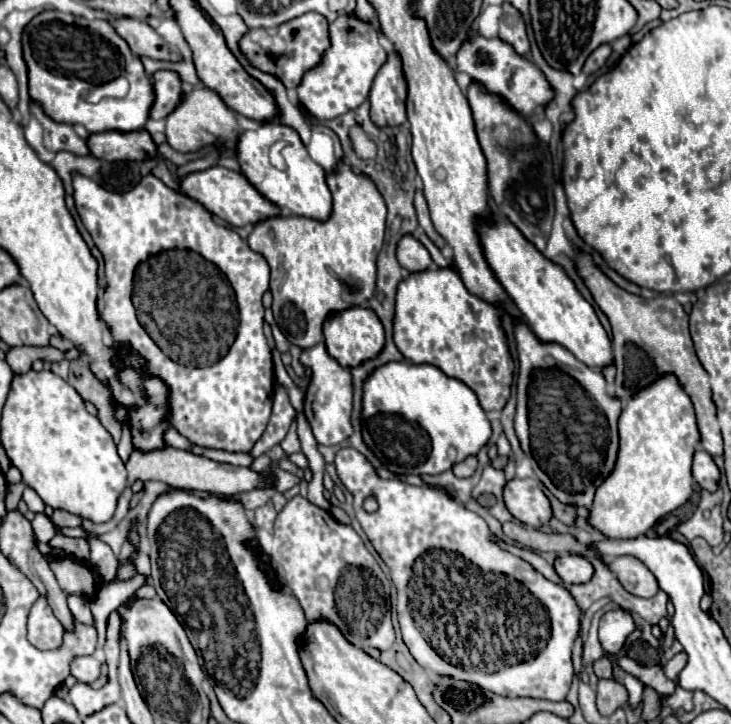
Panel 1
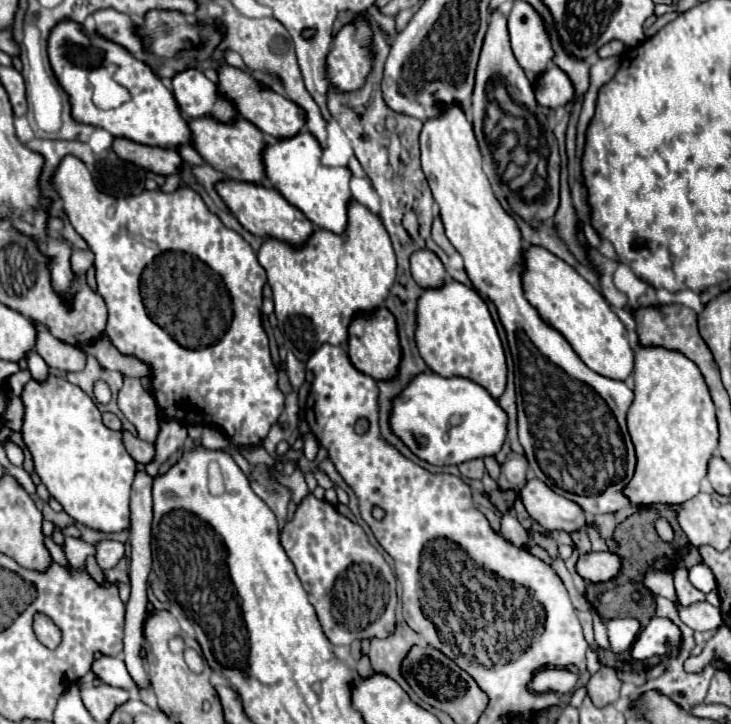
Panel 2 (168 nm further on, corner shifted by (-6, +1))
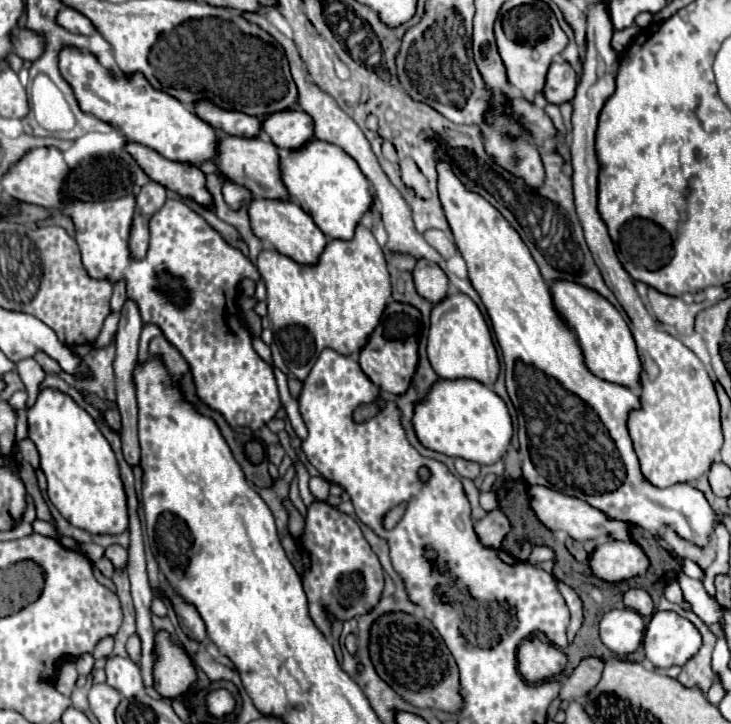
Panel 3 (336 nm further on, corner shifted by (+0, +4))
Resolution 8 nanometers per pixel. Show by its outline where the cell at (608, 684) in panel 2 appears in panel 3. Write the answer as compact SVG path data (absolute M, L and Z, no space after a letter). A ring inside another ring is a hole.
M583 658L579 666L569 674L565 684L561 686L561 700L573 700L585 696L595 688L603 672L603 662L599 658Z

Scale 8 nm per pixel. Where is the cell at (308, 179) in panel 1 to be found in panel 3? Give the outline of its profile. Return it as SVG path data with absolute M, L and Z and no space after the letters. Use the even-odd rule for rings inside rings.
M311 140L301 150L291 150L281 158L281 176L291 202L299 204L329 240L351 240L361 218L371 212L375 196L359 164L341 148Z

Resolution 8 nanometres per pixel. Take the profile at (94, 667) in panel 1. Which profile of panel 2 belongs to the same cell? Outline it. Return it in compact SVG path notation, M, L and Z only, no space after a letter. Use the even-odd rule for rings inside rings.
M103 655L103 657L99 657L99 659L93 661L93 667L91 669L97 675L97 679L101 679L107 685L121 687L121 689L127 689L127 691L131 691L135 687L135 683L129 677L129 673L127 673L125 663L123 663L121 657Z

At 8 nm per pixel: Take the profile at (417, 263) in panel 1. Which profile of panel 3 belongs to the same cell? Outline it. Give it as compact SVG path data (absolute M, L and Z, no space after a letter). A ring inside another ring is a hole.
M419 260L413 278L415 278L417 292L431 304L437 304L437 300L443 300L447 296L449 278L437 264L429 260Z

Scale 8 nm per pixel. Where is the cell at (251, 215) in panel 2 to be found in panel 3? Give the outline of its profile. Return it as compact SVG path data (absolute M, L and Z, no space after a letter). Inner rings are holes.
M257 198L249 204L247 212L249 212L249 218L251 218L251 228L253 228L257 238L267 240L269 244L273 244L273 248L279 254L289 256L299 264L307 264L307 266L317 264L321 252L325 250L327 238L317 228L313 218L299 204L289 202L289 200L263 200L263 198Z

